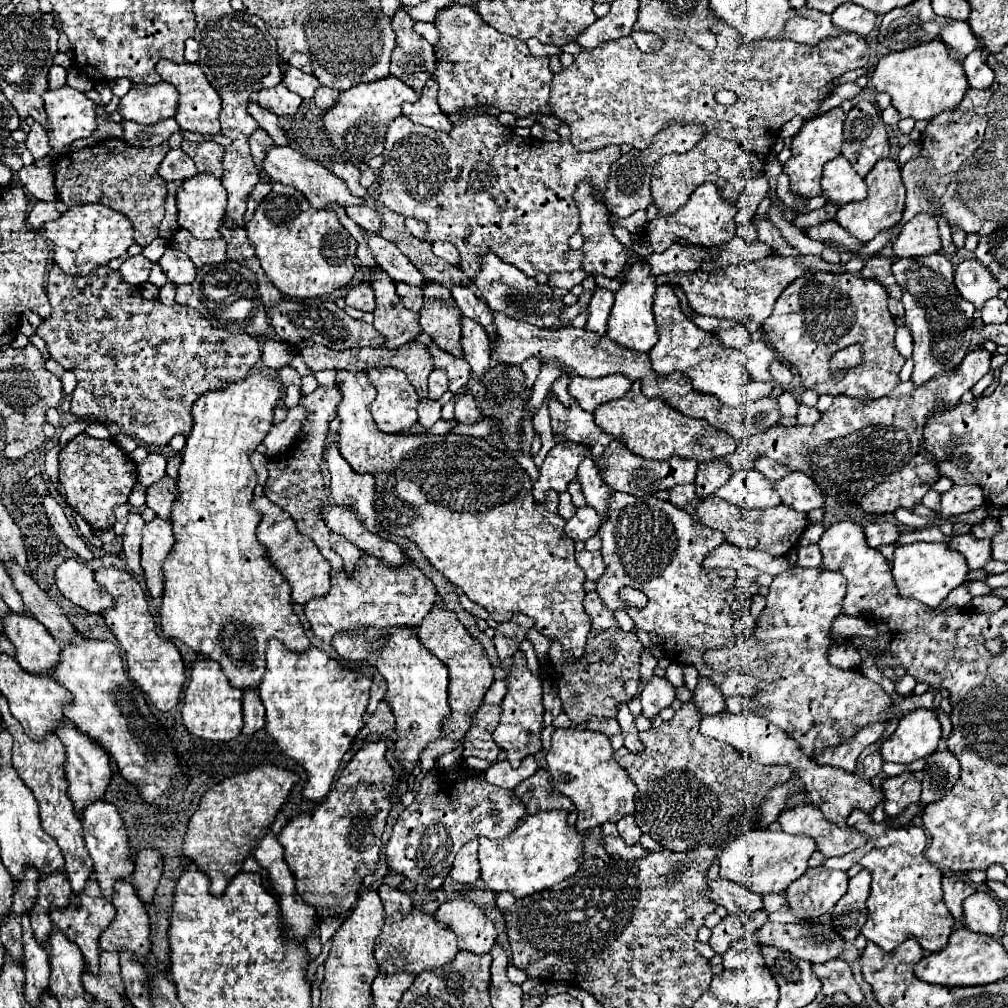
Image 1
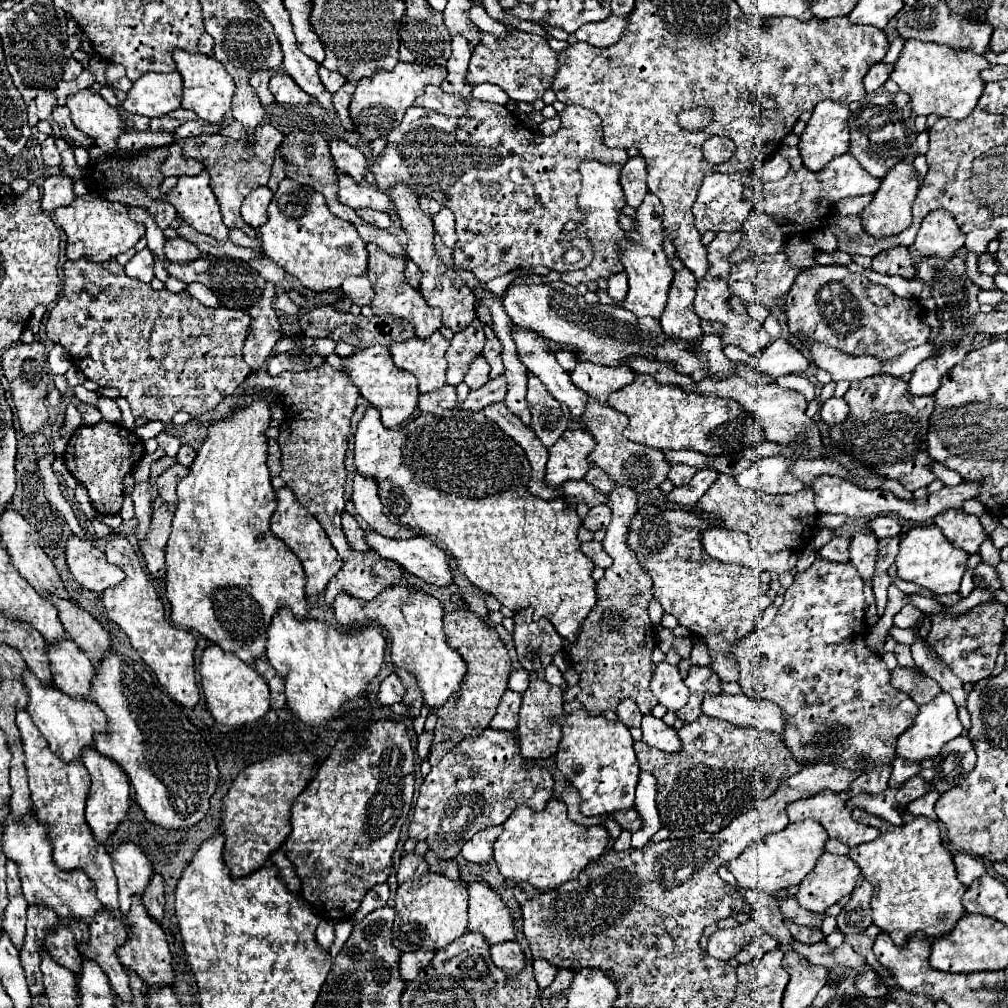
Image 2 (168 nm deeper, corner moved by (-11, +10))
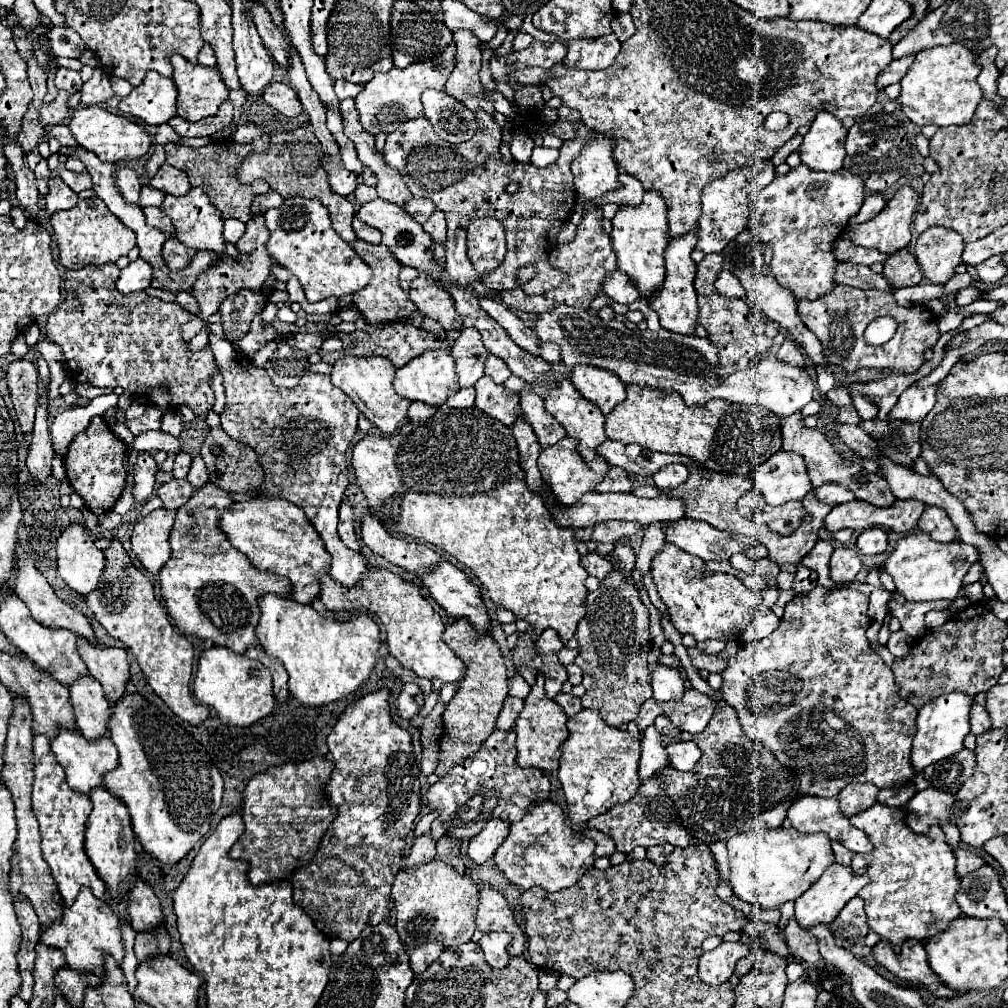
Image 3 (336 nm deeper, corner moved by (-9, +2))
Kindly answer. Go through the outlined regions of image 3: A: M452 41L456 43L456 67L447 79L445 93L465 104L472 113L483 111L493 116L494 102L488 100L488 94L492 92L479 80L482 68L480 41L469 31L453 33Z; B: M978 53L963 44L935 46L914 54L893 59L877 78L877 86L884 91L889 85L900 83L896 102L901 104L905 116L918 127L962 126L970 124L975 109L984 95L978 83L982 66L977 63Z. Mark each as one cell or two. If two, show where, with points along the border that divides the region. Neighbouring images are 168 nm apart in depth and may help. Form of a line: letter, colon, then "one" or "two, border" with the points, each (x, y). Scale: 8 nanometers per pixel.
A: one
B: two, border (916, 53), (908, 68), (900, 82)

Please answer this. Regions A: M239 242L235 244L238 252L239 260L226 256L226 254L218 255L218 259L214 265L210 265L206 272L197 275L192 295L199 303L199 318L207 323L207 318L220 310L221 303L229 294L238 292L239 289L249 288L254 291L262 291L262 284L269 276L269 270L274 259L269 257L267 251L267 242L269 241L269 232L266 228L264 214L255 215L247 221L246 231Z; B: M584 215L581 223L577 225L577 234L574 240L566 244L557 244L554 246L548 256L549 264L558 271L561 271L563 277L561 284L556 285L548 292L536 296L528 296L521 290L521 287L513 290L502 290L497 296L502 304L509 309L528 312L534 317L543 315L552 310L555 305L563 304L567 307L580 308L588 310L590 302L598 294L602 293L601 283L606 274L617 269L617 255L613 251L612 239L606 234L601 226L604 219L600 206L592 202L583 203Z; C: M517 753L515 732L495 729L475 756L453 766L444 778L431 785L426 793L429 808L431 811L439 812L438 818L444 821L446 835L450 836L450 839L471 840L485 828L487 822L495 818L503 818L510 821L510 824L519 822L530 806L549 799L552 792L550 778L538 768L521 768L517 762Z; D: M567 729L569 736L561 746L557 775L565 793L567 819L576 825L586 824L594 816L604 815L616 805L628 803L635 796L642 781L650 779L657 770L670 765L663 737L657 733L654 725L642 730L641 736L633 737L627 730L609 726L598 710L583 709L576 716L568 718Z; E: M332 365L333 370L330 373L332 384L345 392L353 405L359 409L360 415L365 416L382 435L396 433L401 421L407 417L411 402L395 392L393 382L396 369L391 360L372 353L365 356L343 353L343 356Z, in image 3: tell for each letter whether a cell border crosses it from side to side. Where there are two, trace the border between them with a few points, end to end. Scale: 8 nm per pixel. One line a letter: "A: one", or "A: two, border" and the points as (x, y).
A: one
B: one
C: one
D: two, border (641, 736), (637, 771), (641, 781)
E: one

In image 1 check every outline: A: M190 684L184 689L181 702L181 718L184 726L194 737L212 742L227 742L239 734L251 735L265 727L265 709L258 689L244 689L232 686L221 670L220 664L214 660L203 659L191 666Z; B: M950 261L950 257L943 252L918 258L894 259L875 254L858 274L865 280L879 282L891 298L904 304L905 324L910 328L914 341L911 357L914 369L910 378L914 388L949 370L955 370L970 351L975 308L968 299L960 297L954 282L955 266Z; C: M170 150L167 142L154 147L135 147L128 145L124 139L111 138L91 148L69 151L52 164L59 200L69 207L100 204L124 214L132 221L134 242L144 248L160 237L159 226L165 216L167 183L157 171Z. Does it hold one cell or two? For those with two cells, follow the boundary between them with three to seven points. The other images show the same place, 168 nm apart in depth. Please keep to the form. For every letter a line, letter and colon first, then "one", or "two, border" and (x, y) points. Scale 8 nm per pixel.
A: two, border (243, 691), (241, 697), (243, 713), (241, 733)
B: two, border (893, 259), (890, 269), (901, 290), (901, 299)
C: one

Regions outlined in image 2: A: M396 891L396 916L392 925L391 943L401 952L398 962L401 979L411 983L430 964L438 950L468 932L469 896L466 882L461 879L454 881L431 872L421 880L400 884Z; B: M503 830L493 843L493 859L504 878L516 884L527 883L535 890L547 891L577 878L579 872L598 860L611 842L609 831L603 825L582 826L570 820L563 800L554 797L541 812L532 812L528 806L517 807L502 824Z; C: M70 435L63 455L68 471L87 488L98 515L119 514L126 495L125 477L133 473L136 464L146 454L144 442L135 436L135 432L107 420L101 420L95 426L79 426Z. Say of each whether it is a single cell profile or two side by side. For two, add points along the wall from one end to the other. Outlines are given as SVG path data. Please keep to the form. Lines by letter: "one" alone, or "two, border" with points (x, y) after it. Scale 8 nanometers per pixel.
A: two, border (401, 953), (417, 949), (431, 950), (435, 953)
B: one
C: one

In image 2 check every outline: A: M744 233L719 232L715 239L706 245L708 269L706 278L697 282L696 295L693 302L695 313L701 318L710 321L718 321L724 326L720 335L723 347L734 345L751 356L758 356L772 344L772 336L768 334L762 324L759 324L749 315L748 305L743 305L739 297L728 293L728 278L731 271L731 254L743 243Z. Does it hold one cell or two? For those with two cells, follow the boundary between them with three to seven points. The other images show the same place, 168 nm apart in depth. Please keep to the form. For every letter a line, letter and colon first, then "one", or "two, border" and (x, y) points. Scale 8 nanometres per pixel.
A: one

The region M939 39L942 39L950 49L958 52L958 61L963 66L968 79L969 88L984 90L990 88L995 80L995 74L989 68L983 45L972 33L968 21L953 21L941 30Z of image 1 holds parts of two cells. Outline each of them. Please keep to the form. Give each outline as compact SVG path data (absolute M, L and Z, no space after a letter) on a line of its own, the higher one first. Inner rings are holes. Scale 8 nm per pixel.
M953 21L941 30L939 39L942 39L945 44L949 46L950 49L956 50L958 52L959 64L963 64L965 57L969 56L972 52L981 49L983 55L988 55L985 51L983 45L978 43L978 38L972 33L968 21Z
M981 49L965 57L961 66L964 68L969 88L984 90L990 88L992 83L994 83L995 74L993 70L989 68L986 56L983 55Z

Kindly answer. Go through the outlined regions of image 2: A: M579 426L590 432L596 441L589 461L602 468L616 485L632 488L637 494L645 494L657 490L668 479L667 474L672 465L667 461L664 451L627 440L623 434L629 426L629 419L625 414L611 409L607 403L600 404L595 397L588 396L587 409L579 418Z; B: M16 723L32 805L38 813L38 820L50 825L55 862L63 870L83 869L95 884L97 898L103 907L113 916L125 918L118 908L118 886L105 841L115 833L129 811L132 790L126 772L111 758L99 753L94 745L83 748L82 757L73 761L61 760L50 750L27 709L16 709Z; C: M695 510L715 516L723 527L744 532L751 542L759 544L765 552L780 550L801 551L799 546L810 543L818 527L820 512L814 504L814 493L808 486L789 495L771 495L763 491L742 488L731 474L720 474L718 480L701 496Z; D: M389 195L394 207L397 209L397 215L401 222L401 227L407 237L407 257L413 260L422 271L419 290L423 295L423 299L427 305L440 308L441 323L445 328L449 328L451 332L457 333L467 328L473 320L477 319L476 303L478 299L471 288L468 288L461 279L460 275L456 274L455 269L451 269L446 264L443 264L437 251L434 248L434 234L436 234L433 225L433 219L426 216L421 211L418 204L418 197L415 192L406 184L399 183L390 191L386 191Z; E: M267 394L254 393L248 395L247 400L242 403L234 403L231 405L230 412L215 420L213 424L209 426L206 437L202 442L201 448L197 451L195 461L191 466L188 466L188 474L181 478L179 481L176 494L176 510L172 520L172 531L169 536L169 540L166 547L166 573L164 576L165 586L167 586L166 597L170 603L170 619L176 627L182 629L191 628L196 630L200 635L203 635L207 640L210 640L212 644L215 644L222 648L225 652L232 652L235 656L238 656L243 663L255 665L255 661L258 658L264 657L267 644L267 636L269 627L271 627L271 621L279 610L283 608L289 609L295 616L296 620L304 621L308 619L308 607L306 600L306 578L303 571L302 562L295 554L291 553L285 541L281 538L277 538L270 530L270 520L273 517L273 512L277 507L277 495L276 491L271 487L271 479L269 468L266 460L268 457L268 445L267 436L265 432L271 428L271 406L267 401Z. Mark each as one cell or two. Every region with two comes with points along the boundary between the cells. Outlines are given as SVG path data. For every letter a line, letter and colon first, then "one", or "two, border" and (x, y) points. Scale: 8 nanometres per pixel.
A: one
B: two, border (82, 757), (82, 764), (90, 778), (85, 799), (84, 818), (94, 837), (104, 845)
C: one
D: one
E: one

